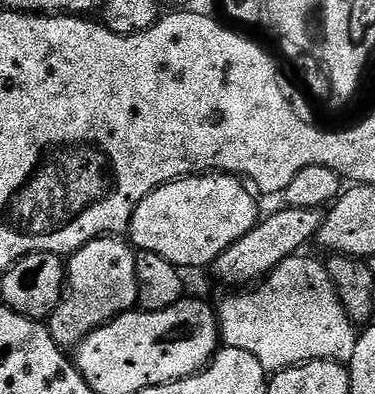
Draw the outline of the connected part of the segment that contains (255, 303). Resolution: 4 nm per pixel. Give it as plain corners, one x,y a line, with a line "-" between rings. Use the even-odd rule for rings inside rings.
306,255
290,257
275,267
274,272
257,287
239,292
242,293
239,297
226,297
216,305
221,340
229,348
248,351
248,355
255,357
268,371
293,369
308,361
348,363
352,359
352,351
356,351
359,330
346,314
332,279
326,274
325,264
302,256

